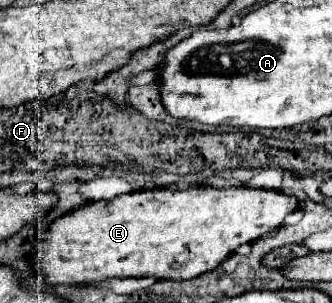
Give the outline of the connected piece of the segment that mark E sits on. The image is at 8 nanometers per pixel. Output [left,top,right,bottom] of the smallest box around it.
[37,186,299,284]

